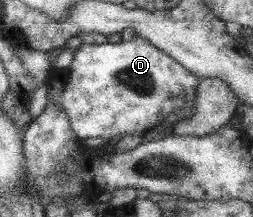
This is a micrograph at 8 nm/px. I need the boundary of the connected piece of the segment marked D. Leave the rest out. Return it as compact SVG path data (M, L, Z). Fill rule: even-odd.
M135 36L129 41L117 43L87 44L82 42L74 51L73 60L69 68L69 77L65 80L65 87L55 88L55 80L47 80L46 88L49 99L53 99L62 106L70 120L74 134L83 139L104 138L109 144L114 142L115 136L141 136L153 128L161 126L169 119L173 124L181 120L188 120L194 113L196 90L200 79L185 67L173 62L173 58L161 54L161 50L149 44L141 37Z

